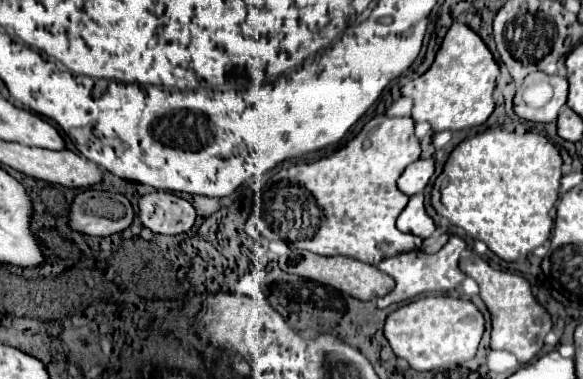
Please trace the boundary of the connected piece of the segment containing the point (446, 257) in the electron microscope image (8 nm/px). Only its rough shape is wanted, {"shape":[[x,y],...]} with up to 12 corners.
{"shape":[[464,239],[434,255],[408,251],[378,265],[396,281],[378,307],[422,293],[452,291],[458,269]]}

